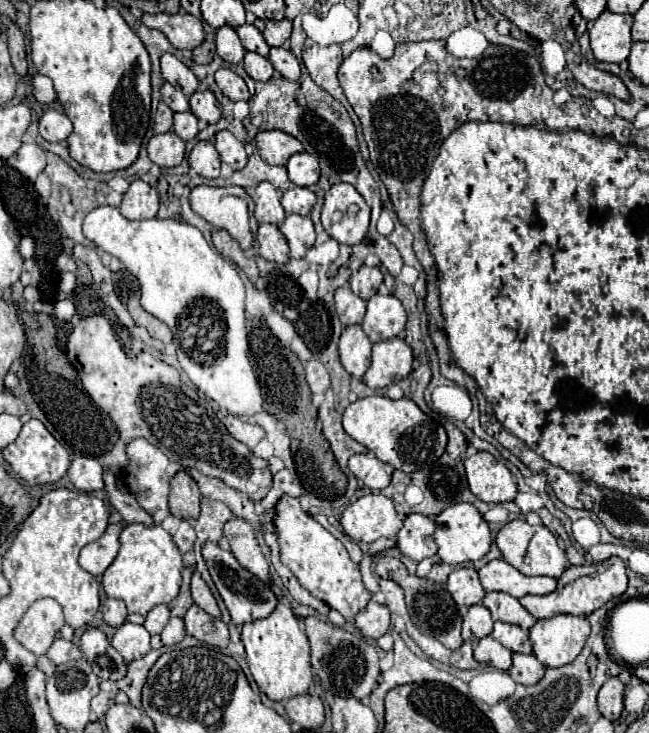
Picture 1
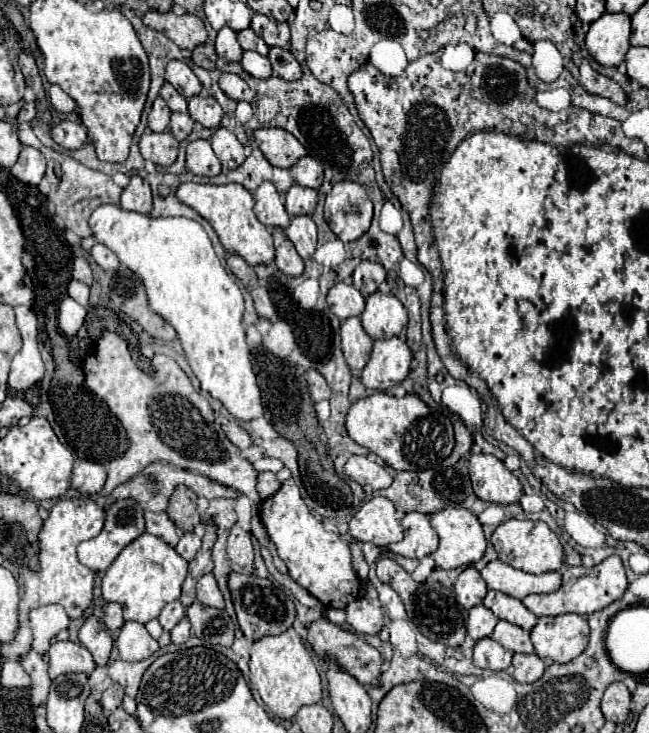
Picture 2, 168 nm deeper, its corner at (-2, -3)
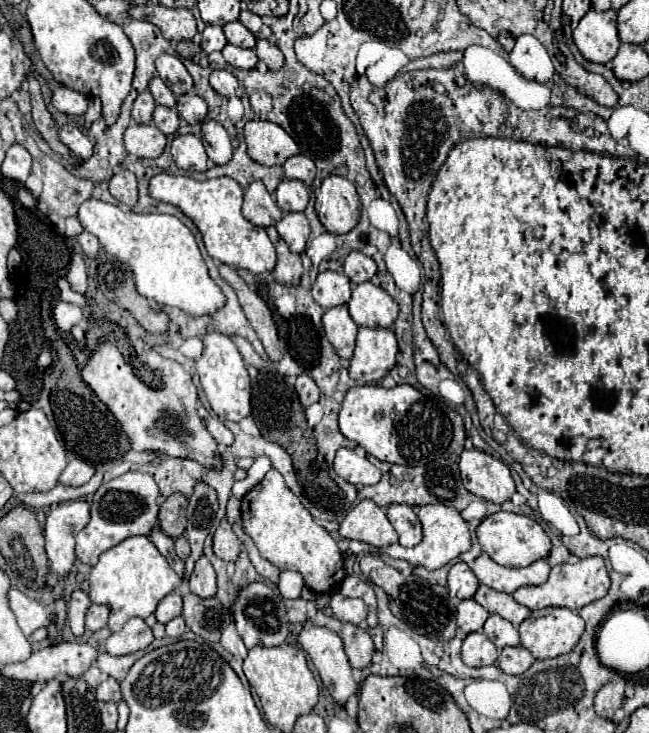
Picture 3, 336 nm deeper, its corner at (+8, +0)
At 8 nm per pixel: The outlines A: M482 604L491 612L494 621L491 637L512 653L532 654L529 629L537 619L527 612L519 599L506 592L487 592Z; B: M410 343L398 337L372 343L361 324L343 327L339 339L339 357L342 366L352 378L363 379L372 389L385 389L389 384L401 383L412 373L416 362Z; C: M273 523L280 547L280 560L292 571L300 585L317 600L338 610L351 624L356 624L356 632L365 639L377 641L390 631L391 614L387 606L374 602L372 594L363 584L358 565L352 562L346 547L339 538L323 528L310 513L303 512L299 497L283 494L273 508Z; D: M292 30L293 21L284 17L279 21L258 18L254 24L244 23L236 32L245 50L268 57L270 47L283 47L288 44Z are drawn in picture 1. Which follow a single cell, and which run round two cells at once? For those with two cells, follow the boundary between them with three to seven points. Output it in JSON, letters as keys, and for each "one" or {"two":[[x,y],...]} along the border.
{"A":{"two":[[495,621],[515,623],[527,632]]},"B":{"two":[[373,343],[370,352],[370,362],[362,375],[363,378]]},"C":{"two":[[370,599],[360,609],[351,620]]},"D":{"two":[[252,25],[260,32],[270,46]]}}

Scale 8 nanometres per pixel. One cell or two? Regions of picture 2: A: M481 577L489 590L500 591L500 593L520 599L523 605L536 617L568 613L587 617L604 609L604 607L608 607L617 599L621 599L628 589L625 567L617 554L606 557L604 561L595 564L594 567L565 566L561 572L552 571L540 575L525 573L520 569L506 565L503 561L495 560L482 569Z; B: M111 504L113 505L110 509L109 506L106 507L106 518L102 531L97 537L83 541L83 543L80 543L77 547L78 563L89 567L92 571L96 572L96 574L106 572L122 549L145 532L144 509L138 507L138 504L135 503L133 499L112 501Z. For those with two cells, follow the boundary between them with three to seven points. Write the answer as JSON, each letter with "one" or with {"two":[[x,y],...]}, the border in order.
{"A":{"two":[[561,572],[561,583],[556,590],[528,594],[521,600]]},"B":"one"}

